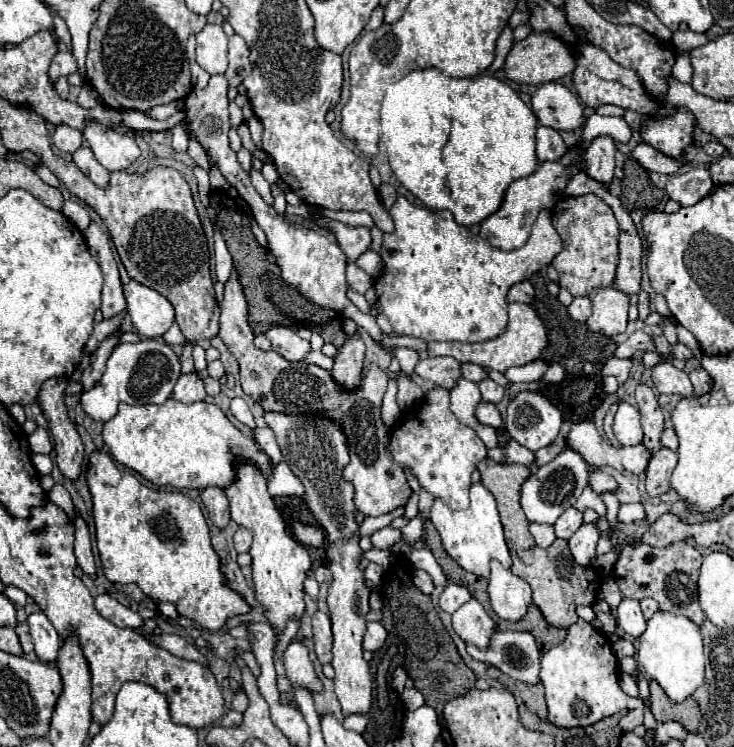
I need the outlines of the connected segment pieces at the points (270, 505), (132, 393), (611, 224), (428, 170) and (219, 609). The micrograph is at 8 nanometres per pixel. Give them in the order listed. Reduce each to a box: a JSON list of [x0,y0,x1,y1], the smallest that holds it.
[[224,462,312,632],[80,340,180,422],[552,194,618,296],[382,68,538,226],[86,452,252,632]]

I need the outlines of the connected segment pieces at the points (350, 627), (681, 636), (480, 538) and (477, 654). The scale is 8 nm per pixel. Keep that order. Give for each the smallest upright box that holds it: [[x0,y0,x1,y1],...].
[[264,412,372,716],[638,610,704,702],[430,482,512,578],[468,632,540,684]]

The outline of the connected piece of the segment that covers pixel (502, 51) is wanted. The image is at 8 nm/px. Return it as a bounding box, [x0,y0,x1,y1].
[488,26,514,72]

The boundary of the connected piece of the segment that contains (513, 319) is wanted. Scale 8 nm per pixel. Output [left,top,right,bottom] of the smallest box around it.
[428,304,548,372]

